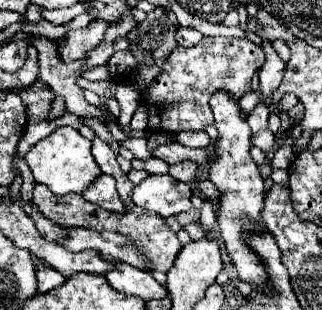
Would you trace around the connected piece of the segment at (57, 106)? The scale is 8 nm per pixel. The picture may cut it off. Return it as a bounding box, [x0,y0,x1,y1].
[46,96,66,120]

